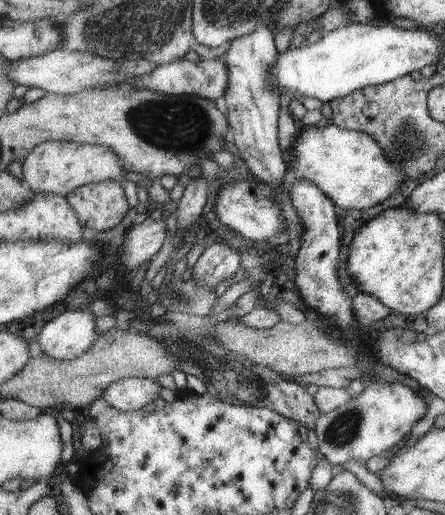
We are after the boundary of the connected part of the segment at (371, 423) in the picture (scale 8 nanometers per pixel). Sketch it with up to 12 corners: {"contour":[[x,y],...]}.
{"contour":[[366,381],[320,413],[317,452],[362,464],[409,434],[426,400]]}

